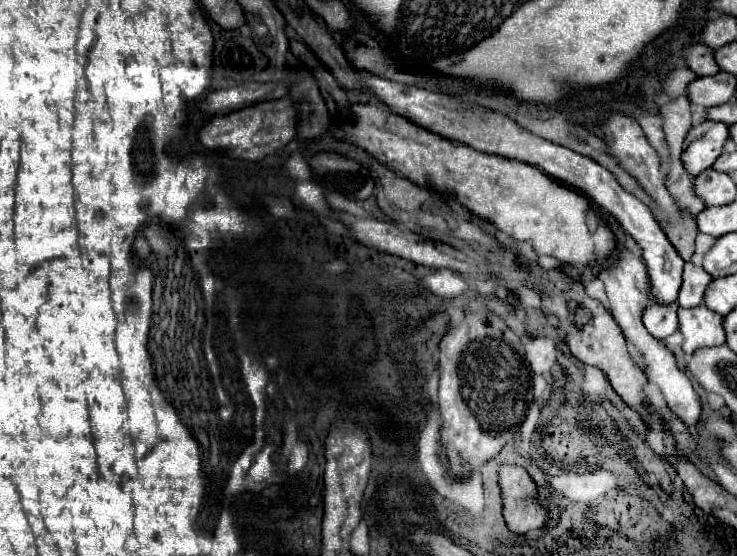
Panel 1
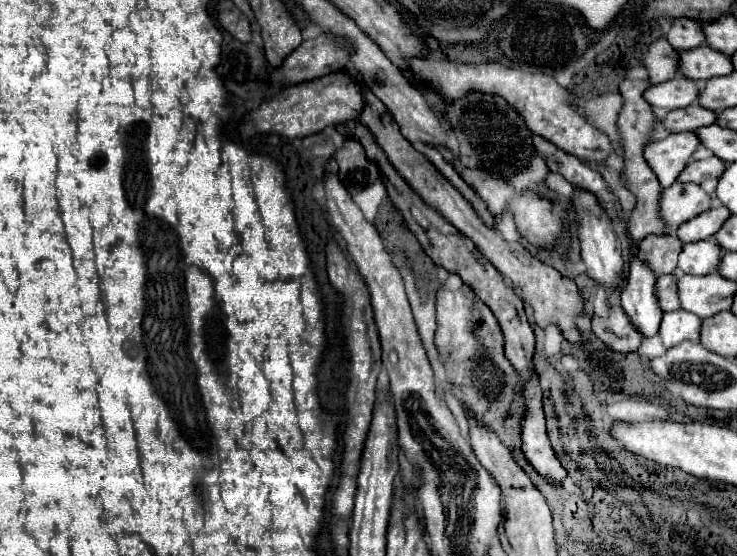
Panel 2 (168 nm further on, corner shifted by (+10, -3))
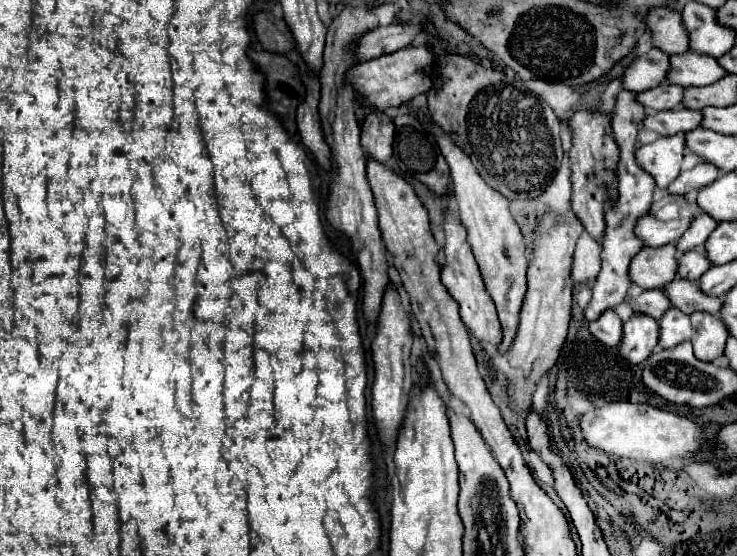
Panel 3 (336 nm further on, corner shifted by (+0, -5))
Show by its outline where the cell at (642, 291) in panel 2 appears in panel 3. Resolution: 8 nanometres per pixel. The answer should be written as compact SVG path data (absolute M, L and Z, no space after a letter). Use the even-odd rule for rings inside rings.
M633 315L623 325L623 339L619 343L619 355L631 365L643 363L659 341L659 325L647 315Z

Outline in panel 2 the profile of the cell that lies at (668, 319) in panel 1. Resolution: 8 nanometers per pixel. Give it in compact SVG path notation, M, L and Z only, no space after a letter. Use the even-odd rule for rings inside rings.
M619 305L611 307L609 319L593 319L593 333L609 347L623 353L637 351L645 341L645 337L637 333L637 327L633 321L629 321L629 317L625 317L625 311Z

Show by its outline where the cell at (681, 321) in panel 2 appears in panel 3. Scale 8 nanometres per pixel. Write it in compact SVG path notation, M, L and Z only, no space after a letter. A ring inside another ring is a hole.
M675 307L667 309L665 315L659 319L659 347L671 349L683 341L689 341L691 337L693 337L691 319Z

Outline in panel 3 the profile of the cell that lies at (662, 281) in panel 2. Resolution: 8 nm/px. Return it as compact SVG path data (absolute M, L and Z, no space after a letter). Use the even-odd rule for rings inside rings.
M649 289L649 291L643 291L639 297L633 297L631 307L633 307L633 313L649 315L659 321L661 315L671 307L671 301L661 289Z

